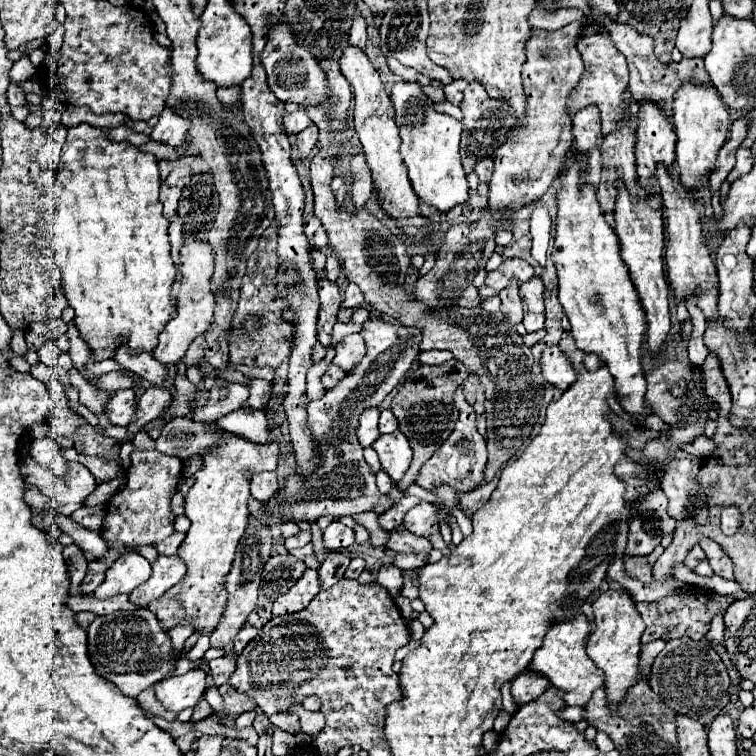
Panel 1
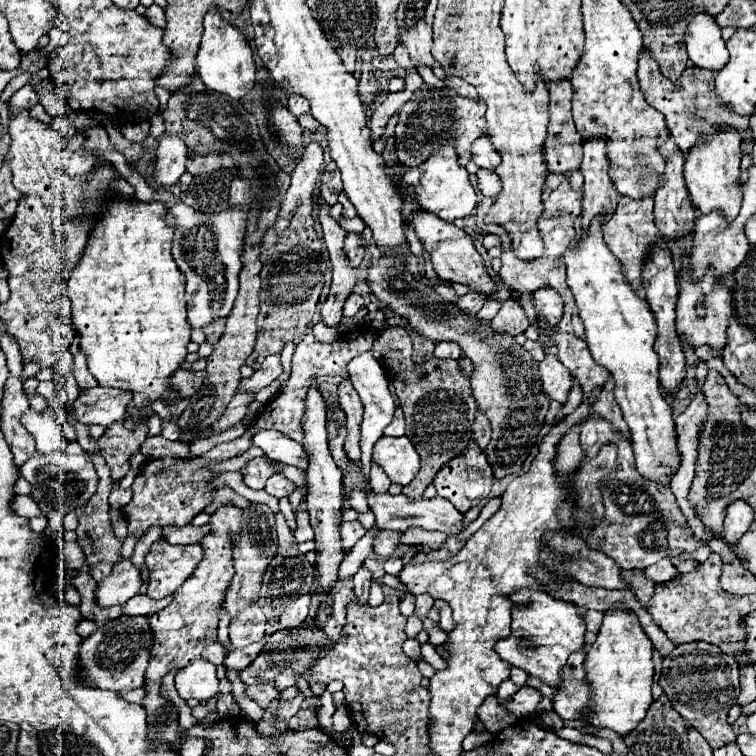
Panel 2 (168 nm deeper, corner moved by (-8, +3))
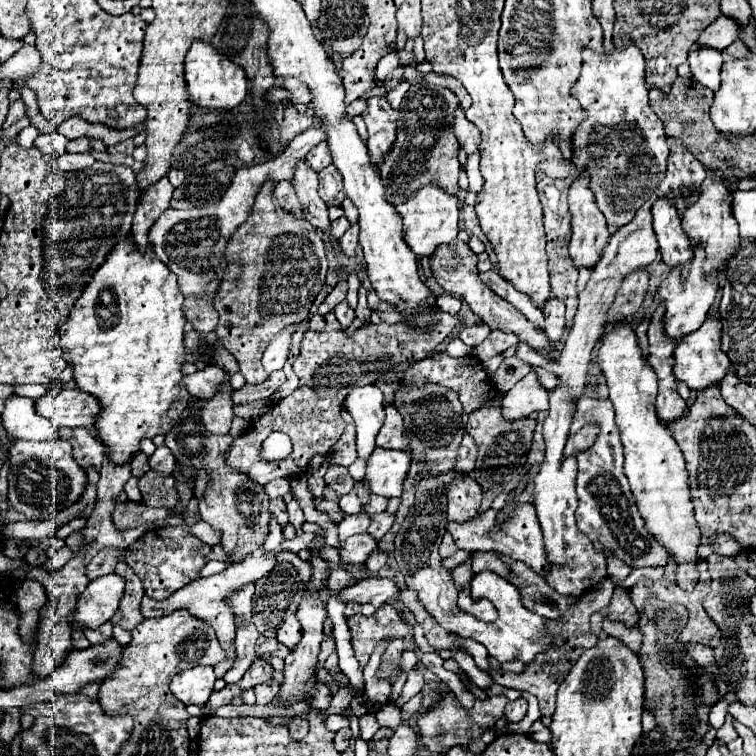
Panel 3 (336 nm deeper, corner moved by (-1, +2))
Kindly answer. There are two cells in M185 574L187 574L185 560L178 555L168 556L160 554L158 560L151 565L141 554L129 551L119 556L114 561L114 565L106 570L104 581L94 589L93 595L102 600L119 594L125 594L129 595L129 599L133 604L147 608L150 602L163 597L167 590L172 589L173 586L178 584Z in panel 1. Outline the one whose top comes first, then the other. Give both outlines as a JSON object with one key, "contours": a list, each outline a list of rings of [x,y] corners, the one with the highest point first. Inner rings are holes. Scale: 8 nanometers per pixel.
{"contours":[[[[129,551],[106,570],[104,581],[94,589],[94,597],[102,600],[119,594],[129,595],[152,574],[151,563],[144,556]]],[[[160,554],[151,567],[150,578],[129,594],[129,599],[133,604],[142,608],[147,608],[150,602],[163,597],[167,590],[172,589],[187,574],[185,560],[178,555]]]]}

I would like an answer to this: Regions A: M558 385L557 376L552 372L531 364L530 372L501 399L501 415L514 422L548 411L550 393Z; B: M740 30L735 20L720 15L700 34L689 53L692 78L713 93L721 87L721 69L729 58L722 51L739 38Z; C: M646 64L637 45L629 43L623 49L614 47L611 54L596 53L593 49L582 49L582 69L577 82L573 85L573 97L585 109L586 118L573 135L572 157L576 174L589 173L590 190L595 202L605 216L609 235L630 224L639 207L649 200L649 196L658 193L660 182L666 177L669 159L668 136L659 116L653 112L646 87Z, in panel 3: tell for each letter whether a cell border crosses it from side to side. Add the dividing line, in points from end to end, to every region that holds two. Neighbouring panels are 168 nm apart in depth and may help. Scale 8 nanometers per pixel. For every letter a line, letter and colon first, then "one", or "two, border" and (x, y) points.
A: two, border (530, 371), (539, 382), (549, 393)
B: two, border (694, 47), (712, 47), (721, 51)
C: one

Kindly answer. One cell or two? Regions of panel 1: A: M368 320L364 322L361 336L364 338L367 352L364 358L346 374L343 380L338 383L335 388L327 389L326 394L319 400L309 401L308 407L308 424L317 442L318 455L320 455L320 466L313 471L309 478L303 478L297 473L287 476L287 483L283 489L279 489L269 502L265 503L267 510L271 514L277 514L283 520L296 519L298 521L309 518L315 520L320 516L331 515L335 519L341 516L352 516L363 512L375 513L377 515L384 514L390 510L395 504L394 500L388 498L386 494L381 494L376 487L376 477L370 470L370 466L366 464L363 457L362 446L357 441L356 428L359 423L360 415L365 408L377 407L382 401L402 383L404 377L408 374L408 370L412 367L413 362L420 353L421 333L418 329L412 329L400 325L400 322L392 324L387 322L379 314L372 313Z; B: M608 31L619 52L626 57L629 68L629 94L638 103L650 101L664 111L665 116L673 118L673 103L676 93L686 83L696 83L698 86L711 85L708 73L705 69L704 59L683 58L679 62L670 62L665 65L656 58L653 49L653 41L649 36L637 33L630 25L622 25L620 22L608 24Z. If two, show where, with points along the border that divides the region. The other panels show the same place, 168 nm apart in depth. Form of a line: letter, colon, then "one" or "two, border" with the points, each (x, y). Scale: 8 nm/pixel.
A: one
B: one

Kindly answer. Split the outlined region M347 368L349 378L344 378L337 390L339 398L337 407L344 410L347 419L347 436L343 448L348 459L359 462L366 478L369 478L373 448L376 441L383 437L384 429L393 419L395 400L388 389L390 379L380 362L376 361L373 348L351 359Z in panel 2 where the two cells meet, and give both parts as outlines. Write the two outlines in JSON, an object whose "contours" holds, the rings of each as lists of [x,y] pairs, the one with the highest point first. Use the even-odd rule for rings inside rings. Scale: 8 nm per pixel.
{"contours":[[[[373,348],[363,351],[363,353],[351,359],[347,368],[349,379],[352,380],[354,389],[356,389],[363,404],[363,420],[361,420],[361,439],[359,442],[361,458],[359,465],[361,465],[362,471],[366,474],[366,478],[369,478],[371,462],[373,461],[373,448],[376,441],[383,437],[384,429],[386,429],[387,425],[390,425],[393,419],[395,400],[388,389],[390,379],[385,369],[380,365],[380,362],[376,361],[373,355]]],[[[344,378],[339,383],[337,390],[339,404],[337,407],[346,413],[347,436],[344,443],[344,451],[351,461],[359,462],[361,458],[361,449],[359,442],[361,439],[361,420],[363,420],[363,404],[356,389],[354,389],[352,380]]]]}

